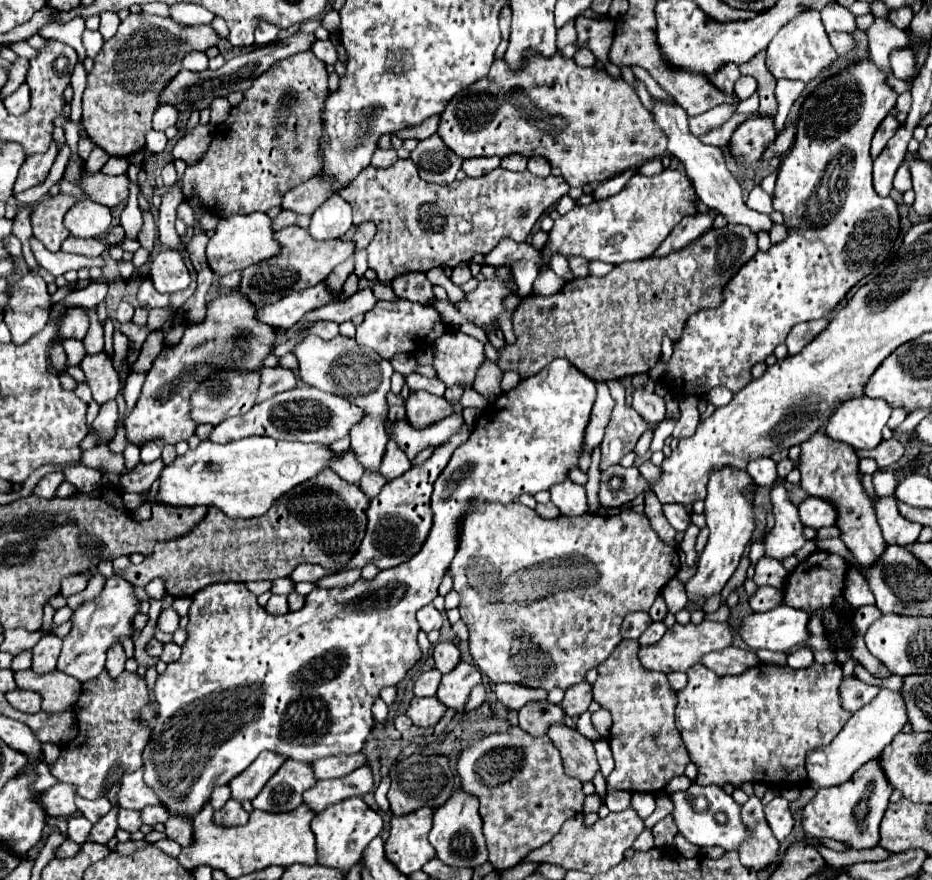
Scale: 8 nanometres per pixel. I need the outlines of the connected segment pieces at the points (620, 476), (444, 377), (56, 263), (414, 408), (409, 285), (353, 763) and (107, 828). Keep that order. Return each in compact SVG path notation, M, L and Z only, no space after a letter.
M610 466L608 470L602 472L598 498L600 498L602 506L612 508L612 506L622 506L622 504L634 500L648 488L650 488L648 482L642 478L642 474L638 472L636 466L632 466L632 468Z
M450 330L446 332L446 336L434 340L432 352L434 352L432 368L446 386L452 386L456 382L472 386L476 370L486 358L484 344L458 330Z
M36 238L30 240L30 246L32 246L32 252L34 252L38 264L42 268L46 268L52 276L62 276L68 270L80 270L80 268L92 268L92 266L104 268L104 264L106 264L106 260L102 256L98 256L98 258L86 258L86 256L66 254L62 250L60 252L50 252Z
M410 392L406 400L406 420L410 420L414 428L428 428L428 424L436 424L452 412L454 408L444 398L430 392Z
M422 272L404 274L404 276L396 278L394 282L390 282L390 286L398 298L404 298L410 302L430 304L432 300L436 300L436 296L432 292L432 284L428 282L426 274L422 274Z
M358 752L358 756L328 756L326 760L310 762L310 768L318 780L322 778L340 778L350 774L352 770L364 766L366 758Z
M114 806L106 816L102 816L102 820L98 820L94 826L92 826L92 832L90 832L90 842L98 842L98 844L106 844L110 838L114 838L116 830L118 830L118 824L116 824L116 814L118 814L118 808Z

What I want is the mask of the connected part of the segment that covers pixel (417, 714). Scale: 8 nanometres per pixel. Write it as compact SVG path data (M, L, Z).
M414 696L408 710L406 710L406 716L418 728L434 728L446 710L448 708L436 696L430 696L430 698L416 698Z

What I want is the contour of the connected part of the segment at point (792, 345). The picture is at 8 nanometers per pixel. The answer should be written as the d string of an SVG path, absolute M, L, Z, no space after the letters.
M818 318L818 320L810 320L810 322L800 322L796 324L788 338L786 338L786 346L788 346L788 356L798 354L814 336L818 336L824 328L828 326L828 318Z

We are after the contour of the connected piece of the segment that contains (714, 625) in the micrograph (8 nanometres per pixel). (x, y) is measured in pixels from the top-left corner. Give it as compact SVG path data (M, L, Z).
M700 622L700 624L686 624L686 626L680 626L680 624L674 624L672 628L668 628L666 636L654 644L654 646L642 646L640 652L638 652L638 658L640 658L640 664L646 668L646 670L656 670L656 672L686 672L690 666L698 664L700 658L708 652L716 652L716 650L722 650L726 646L732 644L732 628L726 624L726 622Z

